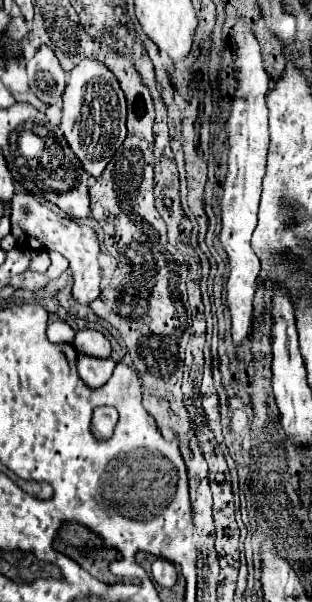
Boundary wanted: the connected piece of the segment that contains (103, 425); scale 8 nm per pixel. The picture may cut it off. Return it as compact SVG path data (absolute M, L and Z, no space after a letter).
M98 407L94 410L90 428L98 440L108 440L114 434L119 415L114 407Z

